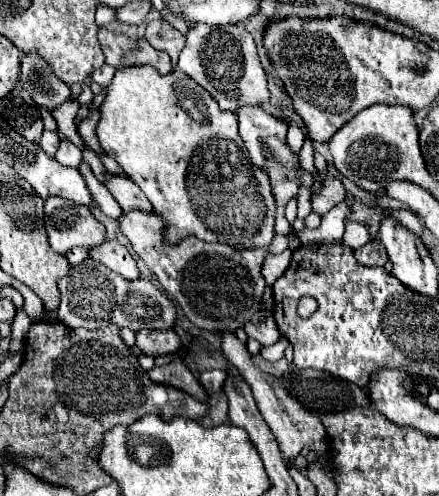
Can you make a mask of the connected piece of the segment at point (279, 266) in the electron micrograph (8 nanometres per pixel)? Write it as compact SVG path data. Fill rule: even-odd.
M267 255L265 263L263 263L263 277L267 281L267 285L273 285L289 267L291 255Z

